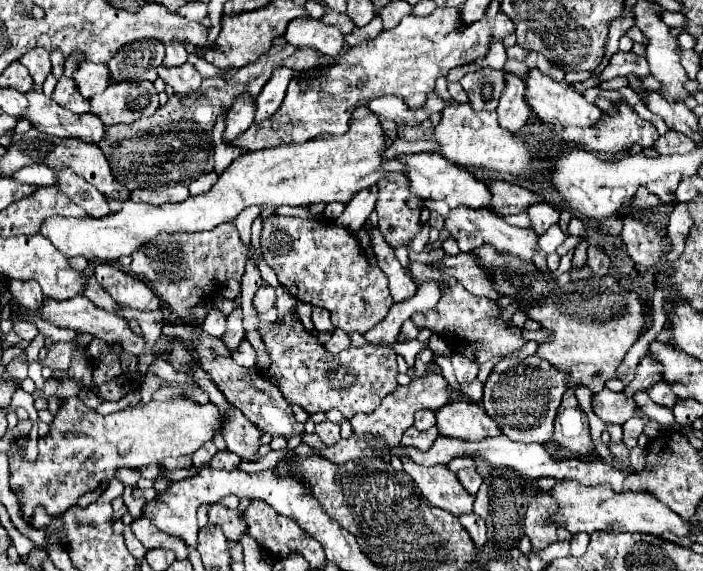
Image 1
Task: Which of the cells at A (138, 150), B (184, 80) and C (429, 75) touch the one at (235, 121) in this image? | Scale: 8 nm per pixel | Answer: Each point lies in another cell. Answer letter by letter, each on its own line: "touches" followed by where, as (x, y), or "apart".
A: touches (234, 102)
B: apart
C: touches (242, 134)

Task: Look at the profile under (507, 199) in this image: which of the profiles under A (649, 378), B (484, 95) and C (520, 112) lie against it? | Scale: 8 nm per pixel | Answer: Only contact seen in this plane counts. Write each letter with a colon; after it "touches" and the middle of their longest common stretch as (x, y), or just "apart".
A: apart
B: apart
C: apart

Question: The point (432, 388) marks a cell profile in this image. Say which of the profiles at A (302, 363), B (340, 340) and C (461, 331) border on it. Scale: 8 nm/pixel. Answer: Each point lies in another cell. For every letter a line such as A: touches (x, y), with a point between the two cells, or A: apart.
A: touches (377, 405)
B: apart
C: apart

